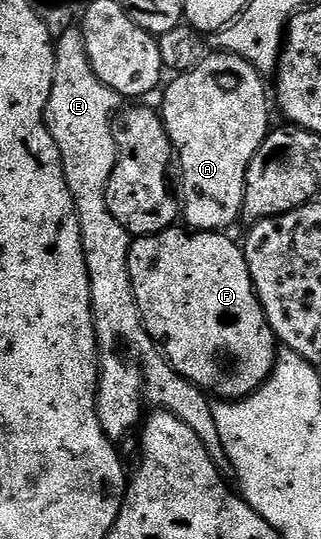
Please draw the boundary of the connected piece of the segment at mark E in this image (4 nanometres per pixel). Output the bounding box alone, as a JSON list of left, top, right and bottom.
[43,27,231,471]

